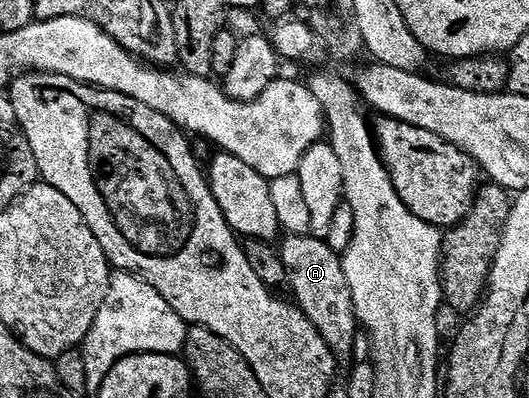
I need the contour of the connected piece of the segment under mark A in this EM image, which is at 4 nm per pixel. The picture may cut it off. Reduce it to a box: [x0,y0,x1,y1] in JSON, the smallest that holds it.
[278,234,357,356]

